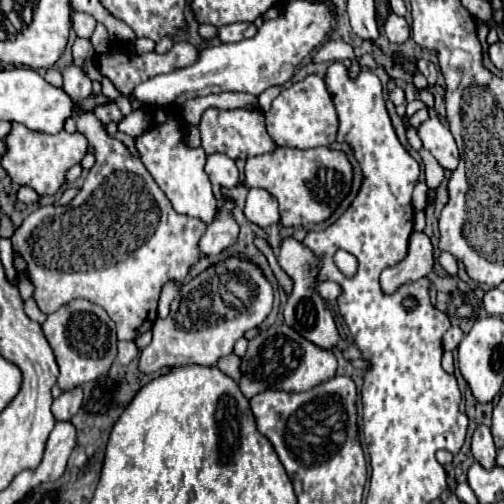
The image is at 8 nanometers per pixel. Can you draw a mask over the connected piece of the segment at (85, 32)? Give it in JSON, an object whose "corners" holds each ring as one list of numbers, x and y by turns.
{"corners":[[74,13,72,15,72,27,74,27,78,37,90,39,94,33,94,27,96,27,96,19,88,13]]}

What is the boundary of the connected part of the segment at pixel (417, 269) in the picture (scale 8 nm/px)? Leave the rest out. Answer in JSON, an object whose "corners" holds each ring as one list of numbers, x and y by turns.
{"corners":[[416,231,410,237,410,249,408,249,406,259,382,271,380,287,384,293,390,295,402,285,408,285,412,281,418,281,420,277,426,277,432,271,432,265,434,265,432,243,424,233]]}

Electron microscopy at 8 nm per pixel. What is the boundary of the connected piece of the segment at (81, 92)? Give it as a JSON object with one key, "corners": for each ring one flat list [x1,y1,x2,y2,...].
{"corners":[[68,65,62,69,62,89,68,95,74,95,74,99,84,99,92,91,92,81,86,77,86,73,78,65]]}

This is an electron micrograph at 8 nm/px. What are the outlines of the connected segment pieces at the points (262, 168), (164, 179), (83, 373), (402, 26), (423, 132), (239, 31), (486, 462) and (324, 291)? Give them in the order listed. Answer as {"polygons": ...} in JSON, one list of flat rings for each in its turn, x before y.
{"polygons":[[[278,147,270,155,258,155,246,161,246,185,270,191,280,203,282,227,306,227,324,223,352,189,352,163,344,151,330,147,290,149]],[[168,107,166,115,162,109,156,109,152,129,148,129,142,137,136,139,136,147,140,151,142,163,146,165,146,169,150,171,154,181,158,183,158,187,172,201,172,205,178,213,202,219,206,225,210,225,216,219,218,201,212,193,210,179,204,171,206,153,202,151,202,147,190,149,184,143,184,125,180,121,180,109,178,107]],[[74,299,62,305,58,311,50,313,48,319,42,323,42,331,56,355,56,363,60,367,58,385,64,391,70,387,78,387,88,381,94,381,100,375,106,375,112,361,116,359,114,321,108,317,108,313,102,307,86,299]],[[392,13,392,15,386,19,384,33,386,33,386,37,390,39,390,43,402,45,402,43,410,37,410,27,408,27,408,23,404,21,404,17,398,17,398,15]],[[430,117,428,121,420,123,418,127,418,137,422,139,424,147,438,159,438,163,444,169,454,171,458,167,458,147,454,137,450,135,450,129,440,123,438,117]],[[234,23,234,25,226,25,220,29,220,39,224,43,234,43,234,41,254,37,256,33,258,33,258,27,254,23]],[[478,425,472,437,472,455,484,469,492,469,496,465,496,445,492,441,492,433,486,425]],[[322,281,322,283,316,287,316,291,318,291,318,295,320,295,322,299,326,299,326,301,332,301,332,299,336,299,336,297,340,295,340,287,338,287,336,283,332,283,332,281]]]}

